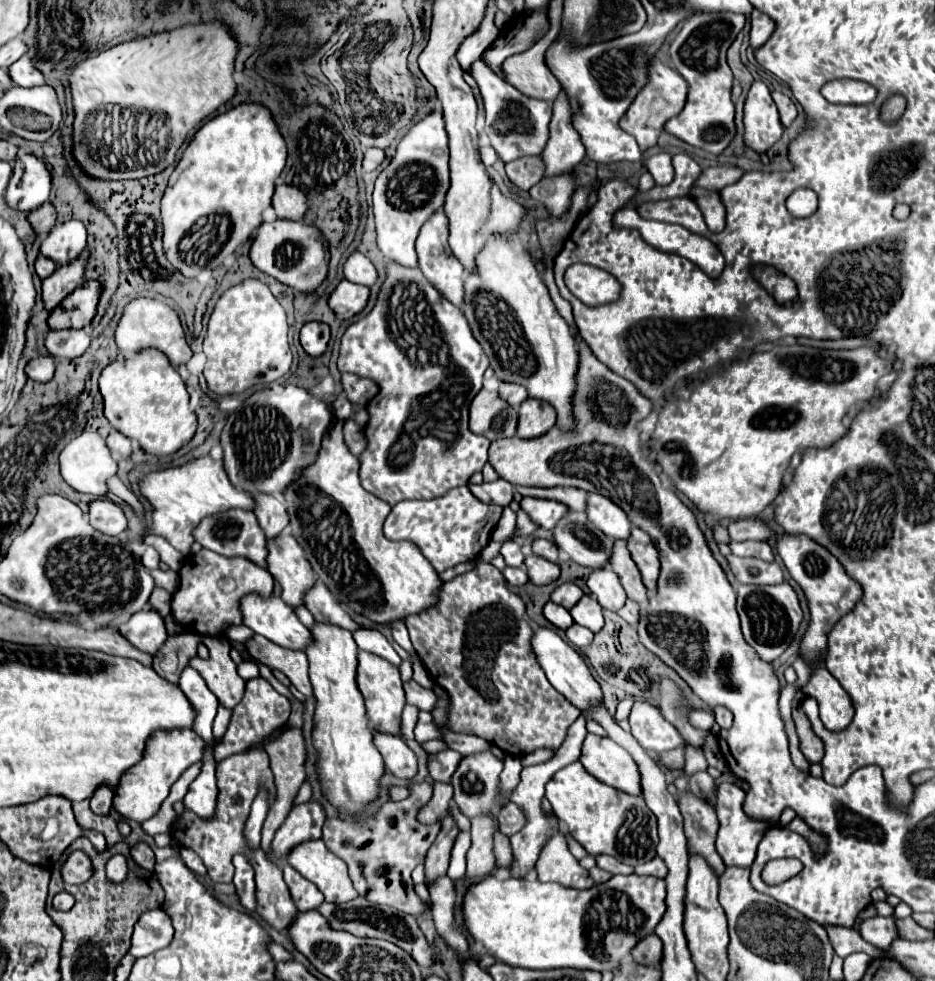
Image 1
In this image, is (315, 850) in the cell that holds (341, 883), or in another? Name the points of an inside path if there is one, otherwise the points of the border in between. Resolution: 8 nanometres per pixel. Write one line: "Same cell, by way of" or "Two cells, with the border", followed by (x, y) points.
Same cell, by way of (325, 870)

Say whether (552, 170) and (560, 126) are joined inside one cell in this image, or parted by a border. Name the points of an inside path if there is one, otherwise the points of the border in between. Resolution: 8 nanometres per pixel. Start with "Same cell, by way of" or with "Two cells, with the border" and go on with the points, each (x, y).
Same cell, by way of (562, 148)

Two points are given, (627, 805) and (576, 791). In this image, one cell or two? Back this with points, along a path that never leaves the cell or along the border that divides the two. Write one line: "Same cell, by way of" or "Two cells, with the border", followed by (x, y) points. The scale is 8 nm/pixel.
Same cell, by way of (601, 811), (597, 799), (576, 792)

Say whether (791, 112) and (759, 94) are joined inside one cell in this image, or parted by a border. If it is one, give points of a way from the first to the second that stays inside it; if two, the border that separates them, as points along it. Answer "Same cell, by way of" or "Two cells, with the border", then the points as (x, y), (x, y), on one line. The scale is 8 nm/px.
Two cells, with the border (772, 88), (772, 99), (774, 100), (775, 105), (777, 106), (781, 122), (783, 123), (783, 126), (785, 126), (786, 128)

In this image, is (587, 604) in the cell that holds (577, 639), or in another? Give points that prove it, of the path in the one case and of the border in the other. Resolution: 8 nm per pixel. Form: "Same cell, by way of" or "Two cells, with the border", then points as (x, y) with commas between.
Two cells, with the border (574, 623), (580, 624), (581, 626), (588, 628), (589, 630), (591, 630), (591, 632), (594, 633)

